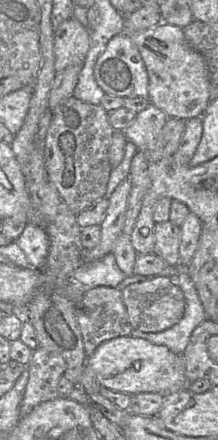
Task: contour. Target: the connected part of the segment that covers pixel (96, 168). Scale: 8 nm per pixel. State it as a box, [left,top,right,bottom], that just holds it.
[44,95,114,215]

